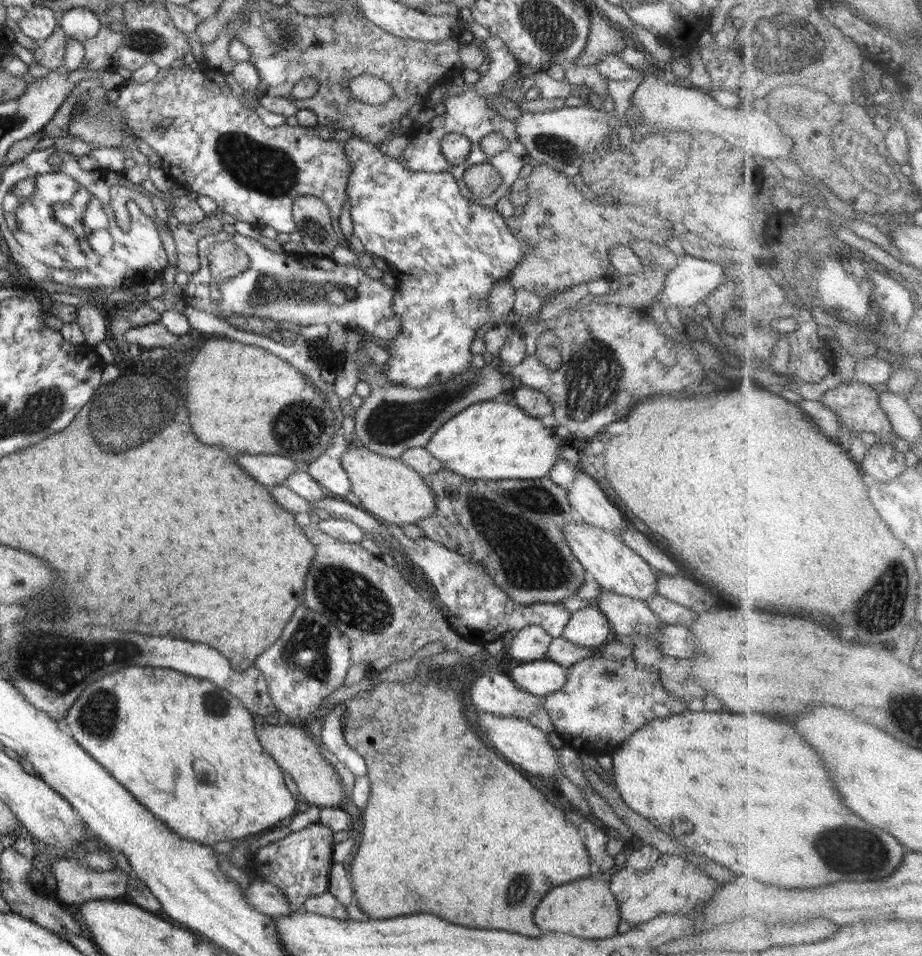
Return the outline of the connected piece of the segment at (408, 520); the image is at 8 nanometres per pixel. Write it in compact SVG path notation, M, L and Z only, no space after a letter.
M353 443L343 452L341 464L350 479L350 492L360 500L360 508L384 523L417 525L420 519L436 510L434 495L424 482L424 476L406 465L404 458L388 459Z

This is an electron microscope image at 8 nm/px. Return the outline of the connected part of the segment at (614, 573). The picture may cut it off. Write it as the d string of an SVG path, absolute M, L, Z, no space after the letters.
M584 521L568 523L563 529L564 540L568 543L572 554L602 588L636 600L646 600L657 593L658 571L624 544L616 533L606 532Z

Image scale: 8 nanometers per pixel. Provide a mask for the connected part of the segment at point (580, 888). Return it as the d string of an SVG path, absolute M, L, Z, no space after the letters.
M602 871L598 874L568 882L552 888L544 900L538 904L534 912L534 922L542 930L564 932L579 938L610 938L618 933L618 923L621 920L618 901L608 886L613 871Z

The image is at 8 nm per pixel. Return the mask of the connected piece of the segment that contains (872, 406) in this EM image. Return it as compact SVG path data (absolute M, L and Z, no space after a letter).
M854 378L853 380L842 381L838 387L833 390L828 390L822 396L822 404L829 406L841 420L840 436L834 437L834 439L841 445L844 445L849 450L850 438L849 434L854 434L859 438L864 438L864 434L873 432L878 436L882 443L892 444L894 438L898 436L895 431L895 425L892 422L888 413L884 410L880 400L883 399L883 394L878 394L871 388L870 384L861 382Z

